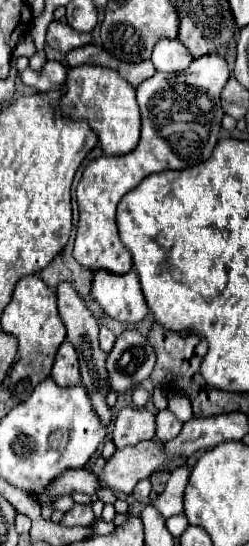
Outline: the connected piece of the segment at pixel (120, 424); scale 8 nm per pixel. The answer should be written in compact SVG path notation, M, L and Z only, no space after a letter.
M123 407L115 419L113 441L115 445L127 447L155 437L155 415L145 409Z

